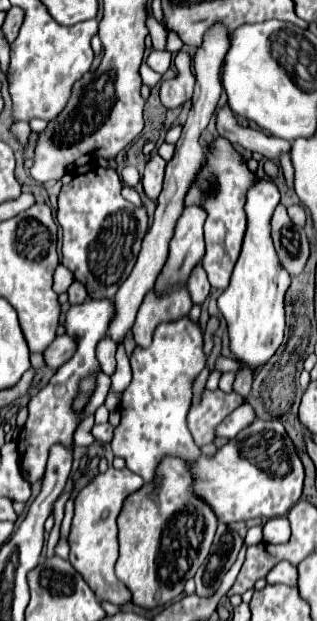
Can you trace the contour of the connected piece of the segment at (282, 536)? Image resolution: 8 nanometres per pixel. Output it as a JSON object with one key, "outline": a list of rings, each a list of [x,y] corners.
{"outline":[[[285,515],[283,517],[273,517],[273,519],[269,519],[263,525],[263,539],[265,539],[265,543],[287,543],[289,535],[291,535],[291,531],[289,531],[289,521],[287,521]]]}

